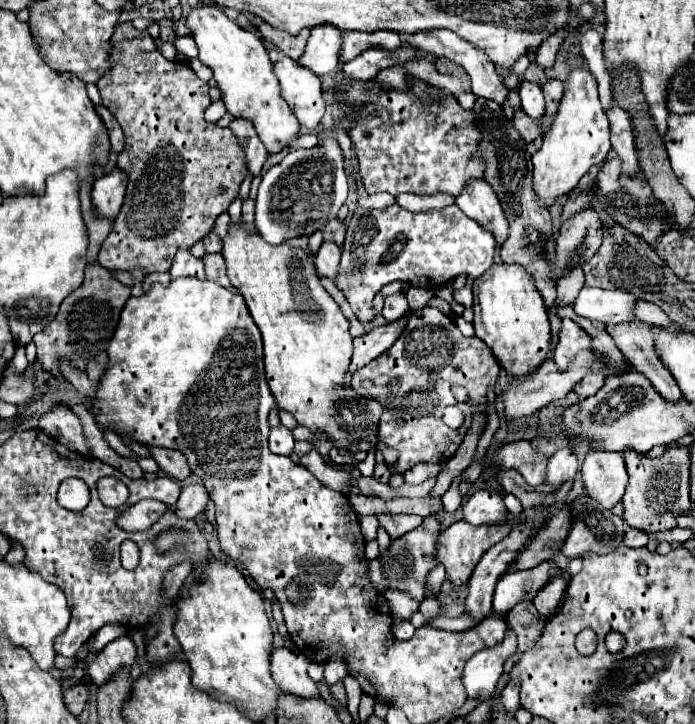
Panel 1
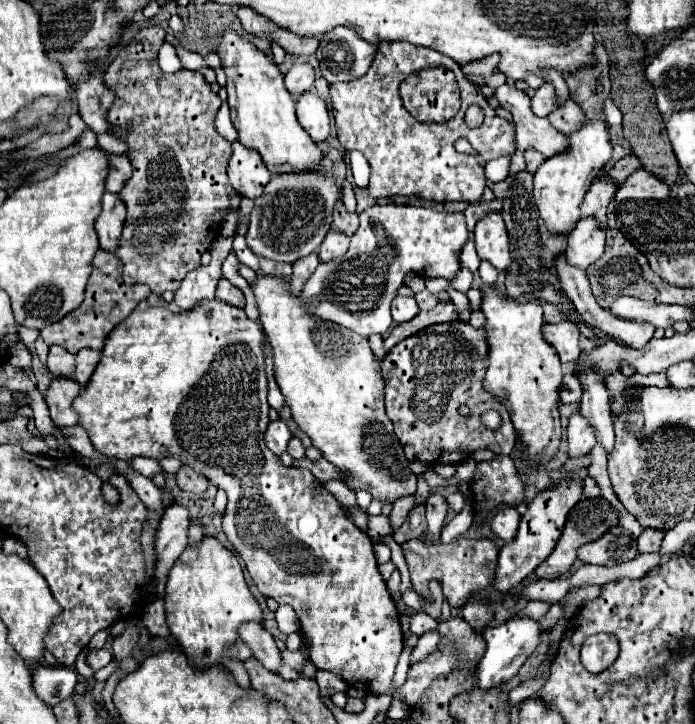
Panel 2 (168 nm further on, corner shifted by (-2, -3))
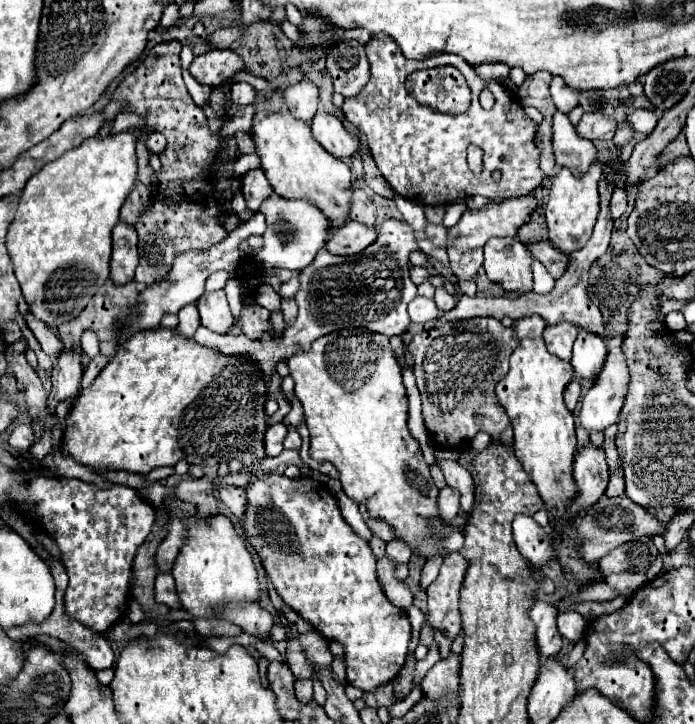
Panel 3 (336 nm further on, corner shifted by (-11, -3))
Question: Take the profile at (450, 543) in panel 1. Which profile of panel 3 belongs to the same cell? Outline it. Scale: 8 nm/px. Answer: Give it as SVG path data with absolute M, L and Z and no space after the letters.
M458 552L446 556L438 578L426 590L428 624L430 628L444 632L444 636L450 640L454 640L460 632L458 594L460 594L466 568L468 568L468 562Z

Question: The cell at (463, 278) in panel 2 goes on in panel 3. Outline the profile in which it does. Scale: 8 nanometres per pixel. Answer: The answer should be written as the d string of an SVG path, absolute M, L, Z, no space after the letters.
M534 190L526 196L520 198L508 198L502 202L490 202L478 210L466 210L464 216L458 220L456 226L448 228L448 242L446 242L446 252L450 260L450 268L456 274L456 278L474 278L478 268L482 266L482 248L490 238L504 238L504 236L516 236L518 228L526 222L532 220L536 206L536 196Z

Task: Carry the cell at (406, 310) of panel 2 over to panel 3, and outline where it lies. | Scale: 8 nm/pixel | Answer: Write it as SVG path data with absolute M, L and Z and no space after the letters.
M416 296L408 304L408 314L410 314L410 320L416 322L416 324L430 324L432 320L436 320L440 316L434 300L432 298L422 298L422 296Z

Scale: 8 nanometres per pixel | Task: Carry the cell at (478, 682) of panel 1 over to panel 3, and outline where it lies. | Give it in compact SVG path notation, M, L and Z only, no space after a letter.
M536 602L530 610L530 618L536 624L536 644L542 660L556 656L562 648L562 636L556 628L556 616L558 608L548 602Z

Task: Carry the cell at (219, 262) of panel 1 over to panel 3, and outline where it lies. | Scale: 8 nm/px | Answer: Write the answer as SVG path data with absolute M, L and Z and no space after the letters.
M256 302L252 304L252 308L244 306L242 316L236 320L236 326L244 330L244 334L250 340L260 340L264 332L268 332L268 322L270 322L270 312L262 306L258 306Z

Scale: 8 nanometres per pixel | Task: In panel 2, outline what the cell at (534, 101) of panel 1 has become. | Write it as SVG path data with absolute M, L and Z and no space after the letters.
M541 84L531 98L531 110L535 116L547 116L555 104L555 90L549 84Z

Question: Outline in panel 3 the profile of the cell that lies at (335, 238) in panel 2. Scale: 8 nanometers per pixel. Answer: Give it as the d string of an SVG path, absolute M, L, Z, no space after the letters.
M350 220L350 224L344 224L332 234L332 238L326 242L326 250L332 254L350 256L368 248L376 238L378 238L376 228L368 228L360 222Z

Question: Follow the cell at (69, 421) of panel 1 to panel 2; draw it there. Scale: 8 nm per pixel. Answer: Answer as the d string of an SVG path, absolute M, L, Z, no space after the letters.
M55 378L47 388L47 404L51 410L51 420L59 428L75 426L79 422L79 414L73 408L73 400L79 396L79 384L75 380L59 380Z

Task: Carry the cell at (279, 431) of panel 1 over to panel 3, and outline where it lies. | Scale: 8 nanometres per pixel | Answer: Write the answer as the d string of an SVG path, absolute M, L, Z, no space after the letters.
M278 422L278 424L274 424L274 426L270 426L266 430L266 434L264 434L264 450L266 450L268 456L278 456L284 450L282 442L284 442L286 434L288 434L288 428L282 422Z

